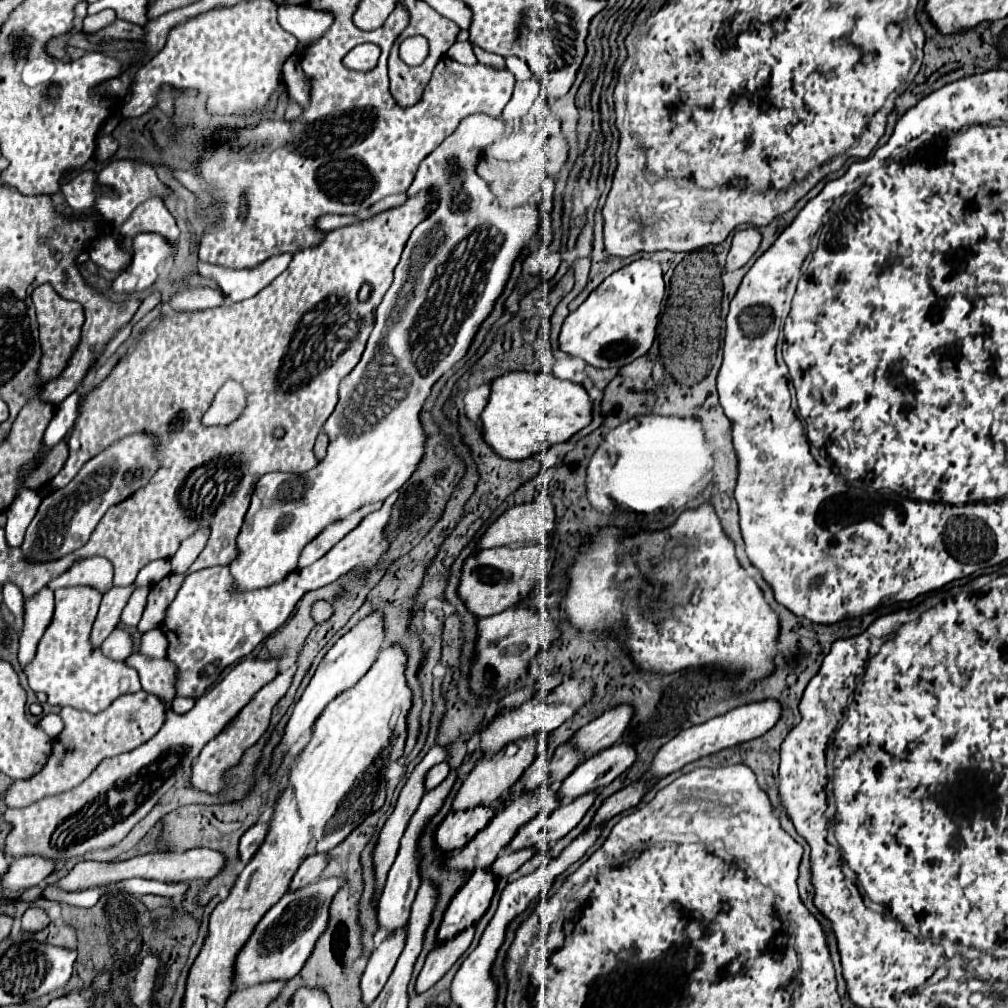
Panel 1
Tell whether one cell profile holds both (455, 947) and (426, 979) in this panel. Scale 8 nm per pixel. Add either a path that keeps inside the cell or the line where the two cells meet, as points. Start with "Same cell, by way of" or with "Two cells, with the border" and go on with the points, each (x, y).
Same cell, by way of (440, 962)

